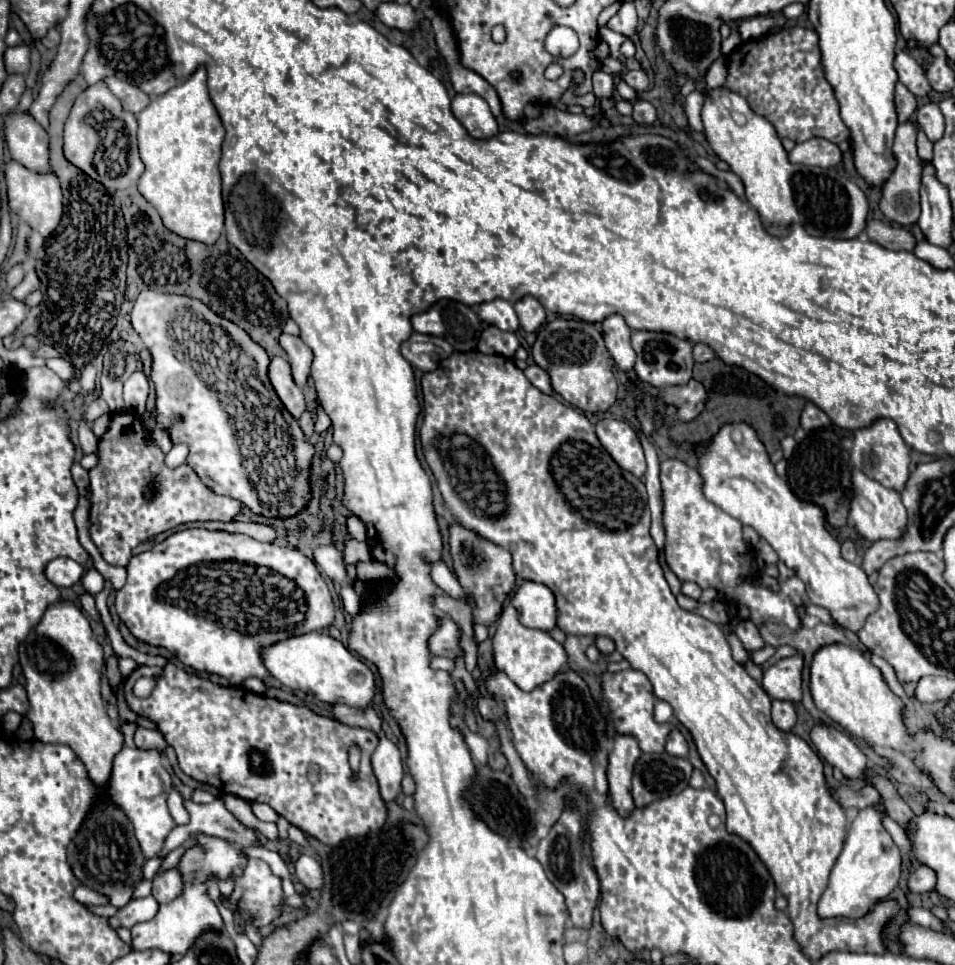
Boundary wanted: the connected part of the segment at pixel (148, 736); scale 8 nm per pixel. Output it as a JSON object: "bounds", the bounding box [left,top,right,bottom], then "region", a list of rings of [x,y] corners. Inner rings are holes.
{"bounds":[134,728,166,750],"region":[[[138,728],[136,730],[134,742],[136,742],[138,748],[144,748],[144,750],[152,750],[152,748],[164,750],[164,746],[166,746],[166,740],[164,740],[164,736],[160,732],[146,730],[146,728]]]}

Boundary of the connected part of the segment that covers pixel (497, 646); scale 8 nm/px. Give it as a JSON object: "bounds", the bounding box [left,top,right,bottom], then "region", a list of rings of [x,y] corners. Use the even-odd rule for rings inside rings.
{"bounds":[494,604,568,692],"region":[[[506,604],[494,634],[494,664],[498,670],[504,670],[518,688],[530,692],[536,686],[548,682],[552,674],[556,674],[566,662],[568,652],[560,642],[556,642],[550,634],[544,634],[540,630],[528,630],[526,626],[522,626],[516,608],[512,604]]]}

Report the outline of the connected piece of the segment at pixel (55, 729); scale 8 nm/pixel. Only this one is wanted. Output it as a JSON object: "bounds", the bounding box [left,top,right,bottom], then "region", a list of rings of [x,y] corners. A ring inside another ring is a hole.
{"bounds":[20,602,124,790],"region":[[[70,602],[52,604],[42,622],[20,646],[20,664],[30,700],[28,718],[34,726],[34,738],[70,746],[86,766],[88,778],[98,788],[106,790],[110,784],[112,760],[122,750],[124,742],[102,702],[100,662],[104,672],[104,650],[100,642],[96,642],[88,620]],[[38,634],[46,638],[38,638]]]}

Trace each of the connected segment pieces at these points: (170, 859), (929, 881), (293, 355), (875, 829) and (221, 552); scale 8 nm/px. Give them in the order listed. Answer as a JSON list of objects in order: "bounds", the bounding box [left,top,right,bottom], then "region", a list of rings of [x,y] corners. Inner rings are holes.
[{"bounds":[158,846,184,872],"region":[[[180,846],[180,848],[176,848],[176,850],[172,850],[166,858],[164,858],[164,862],[162,862],[162,868],[158,870],[158,872],[166,872],[166,870],[170,870],[172,866],[176,866],[178,864],[178,860],[180,860],[180,854],[184,852],[184,846]]]},{"bounds":[908,866,936,892],"region":[[[918,866],[914,872],[910,872],[908,888],[912,892],[928,892],[936,886],[936,872],[928,866]]]},{"bounds":[280,334,312,386],"region":[[[282,334],[280,336],[280,346],[288,354],[288,362],[292,366],[292,376],[298,386],[306,384],[306,378],[310,374],[310,364],[312,364],[312,350],[300,340],[300,336],[290,336]]]},{"bounds":[818,806,902,918],"region":[[[868,806],[860,810],[858,816],[852,820],[846,842],[844,842],[844,850],[838,856],[830,872],[828,888],[824,890],[818,902],[818,914],[822,918],[838,918],[838,916],[860,918],[870,910],[870,906],[876,900],[888,898],[892,890],[898,886],[902,856],[890,832],[884,828],[884,822],[882,822],[884,816],[886,816],[886,810]]]},{"bounds":[116,528,334,688],"region":[[[206,528],[182,530],[168,536],[164,542],[156,544],[154,548],[138,556],[132,556],[126,570],[128,570],[126,586],[116,592],[116,612],[120,620],[130,628],[130,632],[140,642],[166,648],[184,666],[228,678],[230,682],[236,684],[242,684],[246,678],[258,678],[266,684],[266,688],[278,686],[276,678],[268,674],[262,662],[262,648],[274,646],[292,636],[322,632],[334,622],[334,602],[330,596],[330,588],[310,558],[306,558],[302,552],[294,548],[264,544],[244,534],[230,534],[230,532],[206,530]]]}]

